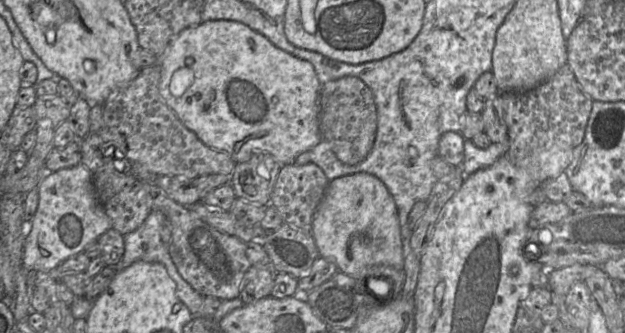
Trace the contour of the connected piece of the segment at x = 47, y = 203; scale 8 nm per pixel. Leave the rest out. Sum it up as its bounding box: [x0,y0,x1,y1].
[22,163,112,272]

